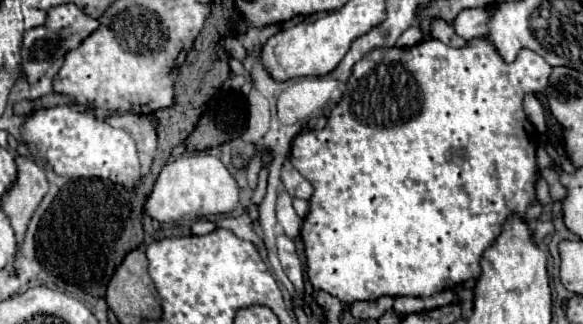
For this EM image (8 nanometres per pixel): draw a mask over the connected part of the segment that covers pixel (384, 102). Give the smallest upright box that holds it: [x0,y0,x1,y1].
[291,39,551,305]

